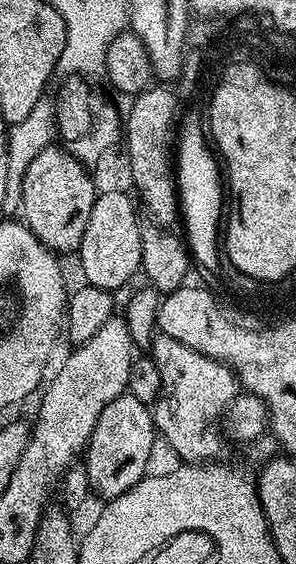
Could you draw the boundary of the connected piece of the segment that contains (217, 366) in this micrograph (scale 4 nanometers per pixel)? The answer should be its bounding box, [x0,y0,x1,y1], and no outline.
[150,337,238,464]

